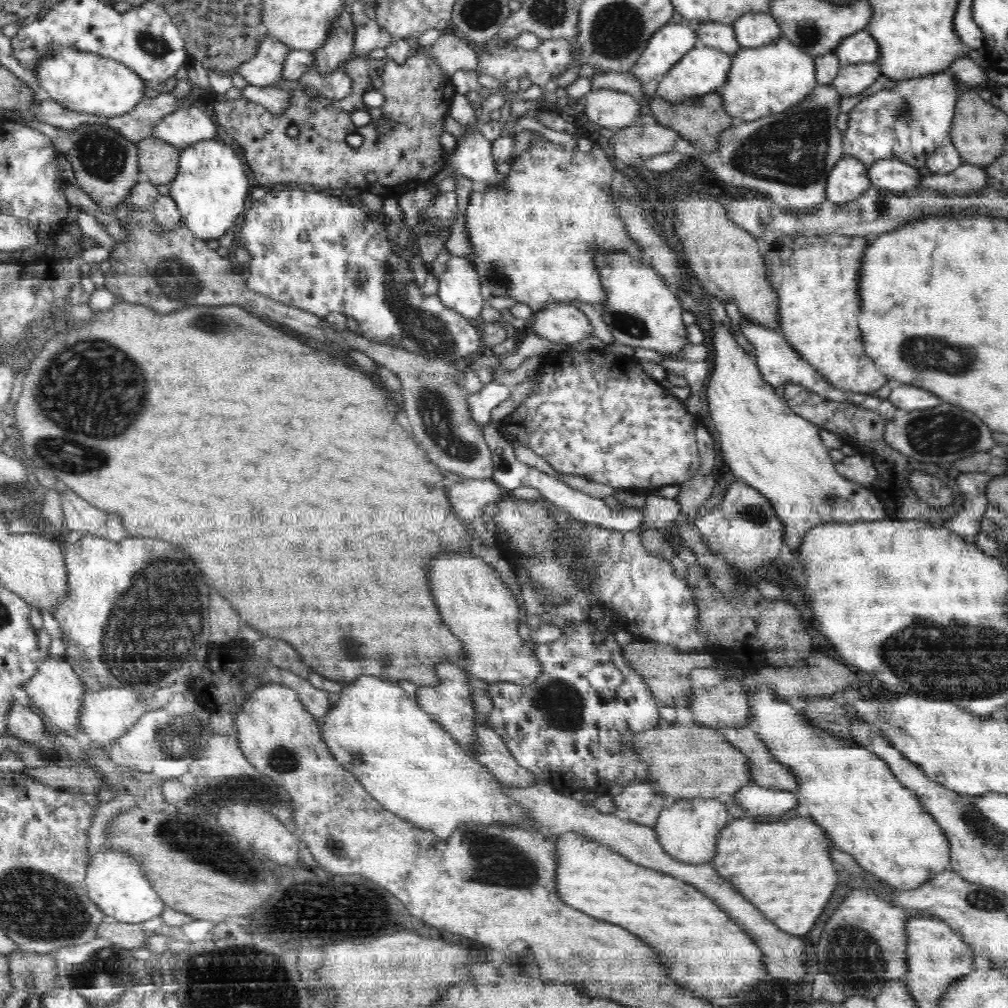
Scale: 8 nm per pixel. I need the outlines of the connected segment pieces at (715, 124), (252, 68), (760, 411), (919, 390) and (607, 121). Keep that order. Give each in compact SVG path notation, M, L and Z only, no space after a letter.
M718 92L706 95L698 103L688 106L672 105L662 98L652 98L650 112L652 112L652 121L676 130L696 151L708 154L717 153L721 149L721 135L737 123L733 116L726 112L725 100Z
M266 36L260 42L258 54L246 61L236 71L251 86L274 86L285 78L284 60L288 58L292 47L278 42L274 37Z
M712 321L712 374L708 377L708 382L706 386L706 402L705 408L709 409L710 418L714 421L714 426L720 434L721 449L724 461L729 466L732 474L740 480L746 483L750 488L758 490L762 493L762 496L766 497L766 500L770 501L770 506L774 509L775 516L778 520L782 521L783 526L783 539L788 538L788 544L790 548L796 552L799 550L799 556L801 556L801 548L804 540L805 534L813 529L815 526L828 524L828 523L853 523L856 521L872 522L879 521L886 518L886 511L884 511L884 505L876 492L871 489L858 484L857 482L852 482L850 479L844 478L841 474L838 474L836 467L834 467L835 462L830 459L829 450L822 443L820 439L820 434L818 433L819 428L809 419L802 418L801 415L794 414L794 411L789 408L788 403L783 397L776 394L774 387L771 384L765 382L761 377L760 371L758 370L756 361L754 360L754 355L749 354L747 350L744 350L738 341L734 338L732 332L722 323Z
M891 383L889 401L896 405L897 410L912 411L922 410L926 406L940 406L942 400L925 387L914 383Z
M613 88L594 90L585 100L584 114L588 118L587 126L593 126L595 129L624 129L640 116L639 100Z

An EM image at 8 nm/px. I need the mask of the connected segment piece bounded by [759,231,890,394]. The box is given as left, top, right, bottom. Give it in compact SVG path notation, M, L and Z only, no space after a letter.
M832 231L822 235L786 234L770 244L759 243L770 270L770 281L780 295L780 326L777 332L782 333L806 362L818 367L818 371L824 373L833 386L842 390L861 391L862 394L872 394L884 384L890 383L888 375L878 372L870 357L866 356L858 328L859 268L871 237Z

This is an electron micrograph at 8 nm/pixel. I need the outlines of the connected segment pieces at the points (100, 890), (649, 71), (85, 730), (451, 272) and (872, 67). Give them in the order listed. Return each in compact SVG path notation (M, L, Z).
M106 845L101 847L86 868L84 887L90 900L104 914L120 922L146 922L151 918L160 917L164 912L164 901L153 889L153 883L146 877L140 859L121 849L112 849Z
M670 22L650 37L640 60L628 70L628 75L636 76L646 97L653 96L663 76L696 44L697 31L693 24Z
M128 687L108 688L98 692L89 691L85 695L84 710L80 714L80 731L92 740L92 747L107 747L147 712L146 701L146 697L137 696L134 690Z
M451 256L446 271L435 284L435 291L444 306L470 320L479 322L486 300L475 267L470 260Z
M865 62L841 66L840 72L831 85L841 94L841 97L850 97L862 93L866 88L871 88L872 84L882 77L882 71L877 62Z

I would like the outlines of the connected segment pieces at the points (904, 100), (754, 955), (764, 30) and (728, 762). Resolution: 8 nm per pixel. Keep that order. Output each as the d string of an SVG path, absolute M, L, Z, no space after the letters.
M944 72L919 75L919 78L898 80L890 90L878 90L862 98L848 113L850 121L843 136L842 158L850 157L869 168L882 159L898 159L910 166L922 168L936 150L950 143L950 129L957 112L957 102L965 88Z
M577 833L556 837L557 862L562 864L556 876L561 901L598 920L618 922L618 926L642 934L650 946L662 950L662 958L672 958L670 974L698 998L734 996L768 978L760 950L750 934L744 934L697 887L671 874L634 864L610 847L580 839Z
M769 12L746 13L732 25L742 48L756 48L782 37L776 19Z
M701 723L679 726L665 724L642 731L634 736L634 749L648 763L649 778L660 793L674 798L723 799L751 783L752 761L748 755L730 743L720 729Z

